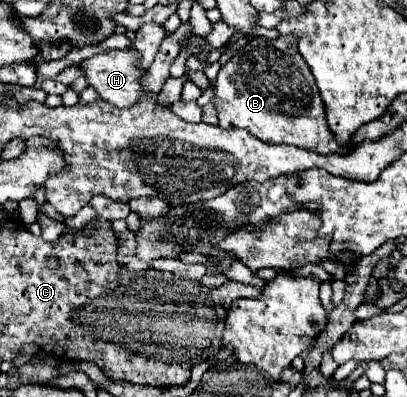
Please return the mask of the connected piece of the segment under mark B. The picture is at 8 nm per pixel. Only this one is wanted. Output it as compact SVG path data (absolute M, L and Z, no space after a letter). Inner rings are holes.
M279 35L275 39L265 37L249 37L249 41L233 51L231 59L221 67L219 75L213 81L213 101L219 117L221 129L241 127L247 129L253 137L261 139L263 143L287 143L295 147L303 147L317 153L347 153L345 147L337 145L333 133L327 127L325 107L319 97L315 79L311 75L309 65L301 57L297 49L297 37L293 35Z

